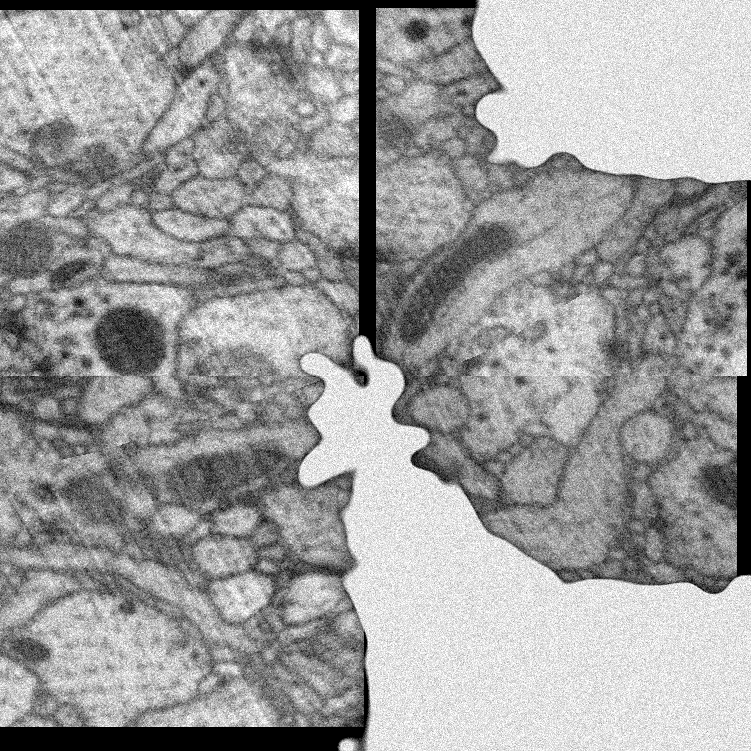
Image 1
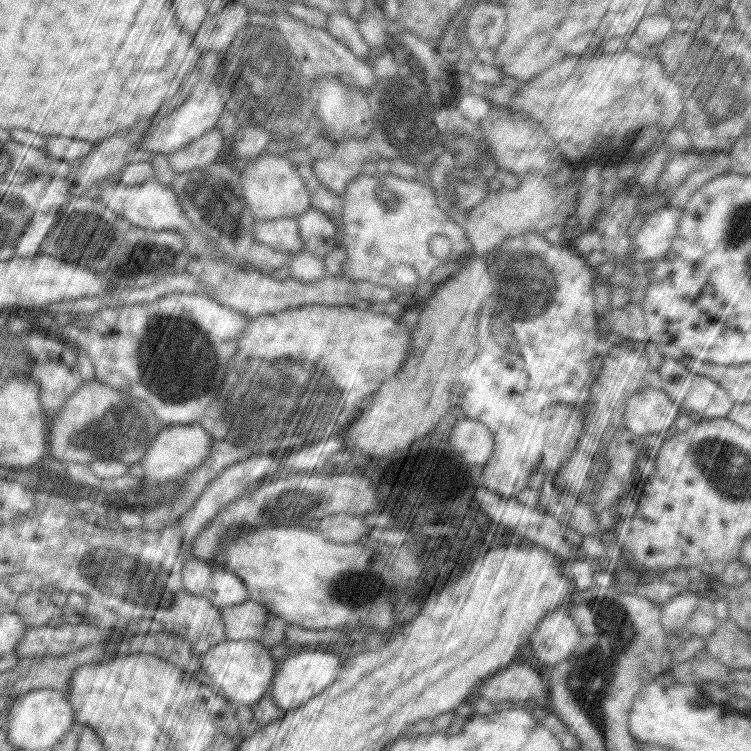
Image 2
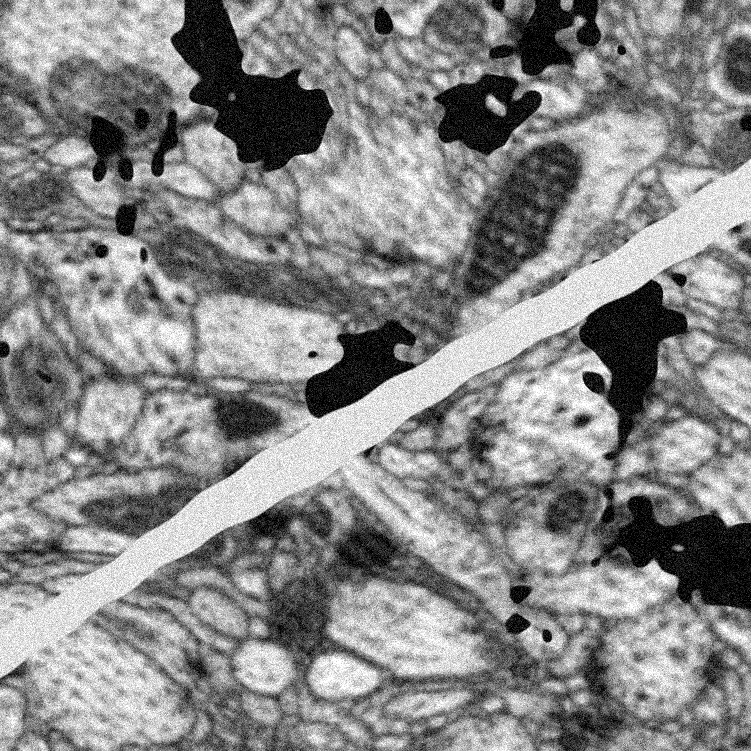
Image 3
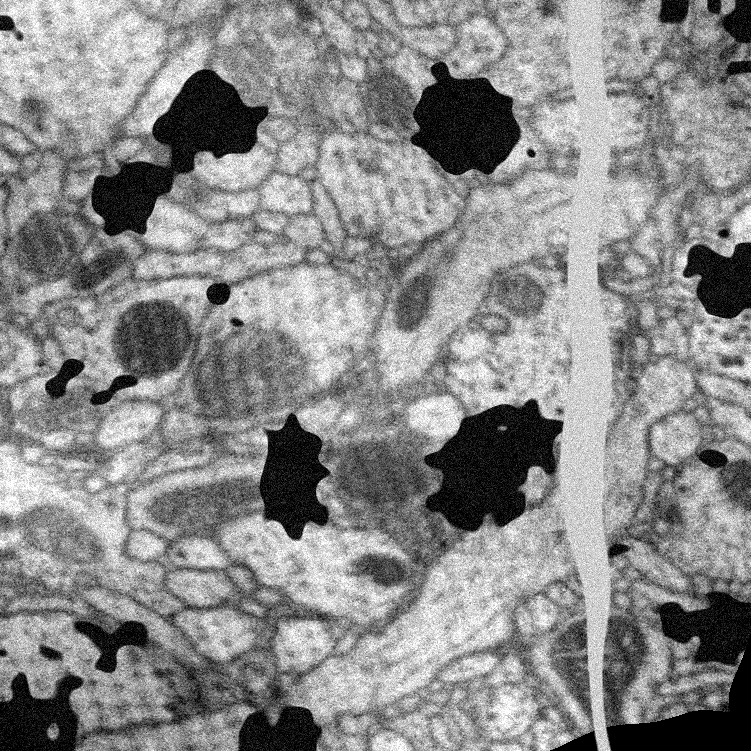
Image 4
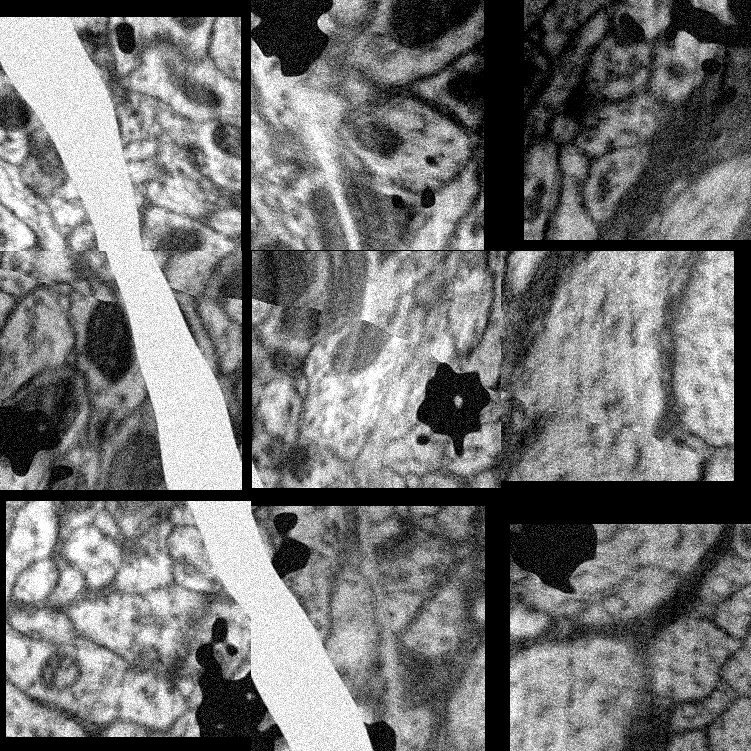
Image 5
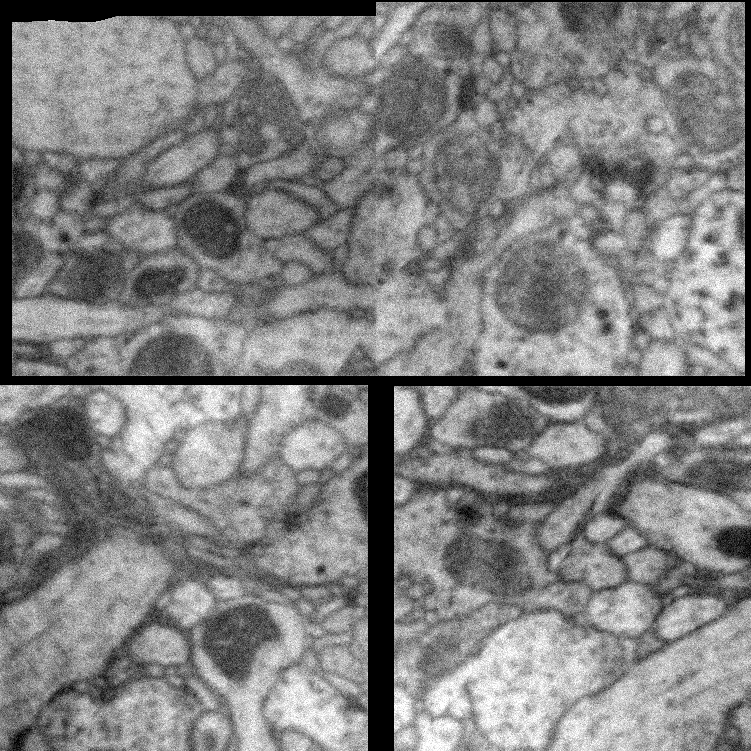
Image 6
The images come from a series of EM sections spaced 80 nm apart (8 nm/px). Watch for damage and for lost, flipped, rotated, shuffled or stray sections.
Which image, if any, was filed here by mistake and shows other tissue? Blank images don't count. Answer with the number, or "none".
5

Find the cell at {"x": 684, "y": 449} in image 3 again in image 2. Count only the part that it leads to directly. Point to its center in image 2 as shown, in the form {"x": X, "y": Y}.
{"x": 651, "y": 412}

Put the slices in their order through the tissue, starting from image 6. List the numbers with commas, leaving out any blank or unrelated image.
6, 2, 4, 1, 3

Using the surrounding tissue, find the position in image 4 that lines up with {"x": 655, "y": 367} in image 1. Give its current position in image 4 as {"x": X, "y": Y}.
{"x": 671, "y": 363}

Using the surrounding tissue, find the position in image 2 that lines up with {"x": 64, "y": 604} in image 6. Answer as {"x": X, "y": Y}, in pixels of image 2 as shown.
{"x": 422, "y": 643}

